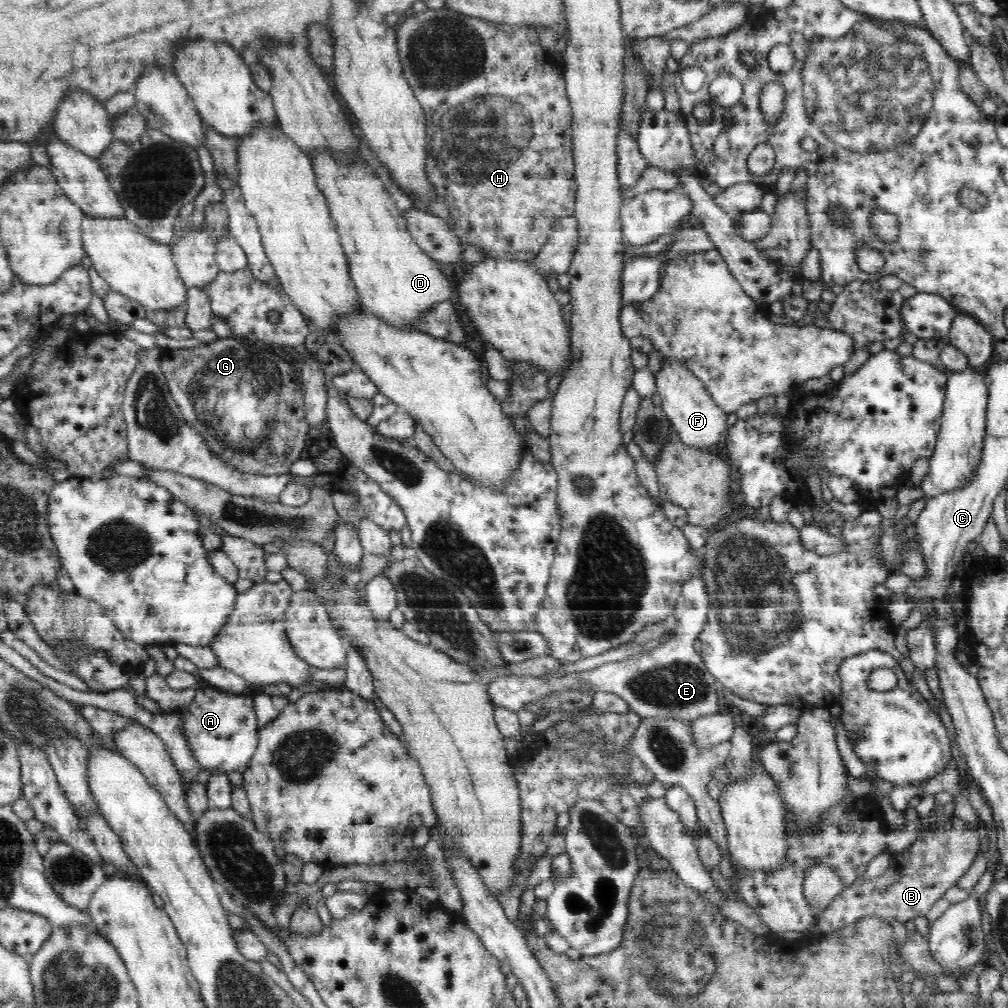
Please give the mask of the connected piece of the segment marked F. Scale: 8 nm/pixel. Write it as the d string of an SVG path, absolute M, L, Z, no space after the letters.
M675 357L662 359L662 368L656 375L656 391L661 397L661 407L666 418L684 444L696 448L716 447L722 434L728 430L728 414L711 398L706 385L692 374L688 367Z

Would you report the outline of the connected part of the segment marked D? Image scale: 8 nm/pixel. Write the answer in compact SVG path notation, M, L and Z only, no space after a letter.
M322 154L314 160L314 174L316 182L318 182L318 188L322 191L322 194L325 196L325 199L328 203L328 208L332 219L336 223L336 230L340 233L340 244L342 246L343 252L345 253L346 259L348 260L348 268L350 273L350 278L358 291L358 296L360 297L360 304L362 310L366 312L371 312L374 316L379 316L382 320L386 320L390 324L394 324L396 328L406 328L409 330L414 329L414 322L420 318L420 314L428 312L434 304L442 301L450 301L450 298L454 296L454 286L452 282L448 280L448 276L445 277L444 274L440 271L439 263L432 259L430 256L426 255L424 251L418 247L418 245L413 240L413 236L407 231L406 221L401 217L401 211L396 207L394 199L390 198L382 186L382 180L374 174L374 170L364 162L364 160L358 160L362 162L362 166L346 166L344 162L338 162L334 160L332 156L328 154Z

